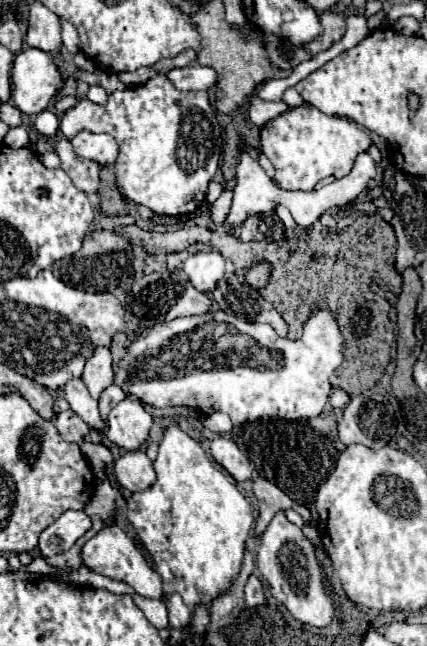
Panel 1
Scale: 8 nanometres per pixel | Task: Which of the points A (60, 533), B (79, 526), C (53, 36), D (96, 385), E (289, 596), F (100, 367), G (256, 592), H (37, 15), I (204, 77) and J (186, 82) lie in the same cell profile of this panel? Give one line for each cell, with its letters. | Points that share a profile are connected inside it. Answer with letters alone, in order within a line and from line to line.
A B
C H
D F
E
G
I J

